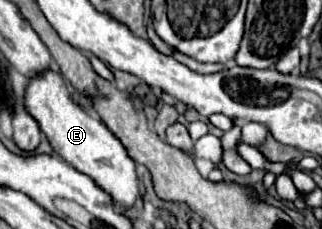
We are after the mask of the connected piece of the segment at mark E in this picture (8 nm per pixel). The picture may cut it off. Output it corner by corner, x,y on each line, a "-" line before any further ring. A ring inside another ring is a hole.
45,70
41,76
29,82
29,88
25,92
25,108
37,120
53,150
69,166
93,178
93,182
113,198
113,204
117,204
117,208
133,208
135,202
143,198
135,160
127,154
125,146
103,122
99,122
91,112
83,110
73,100
71,90
65,86
63,76
59,72

